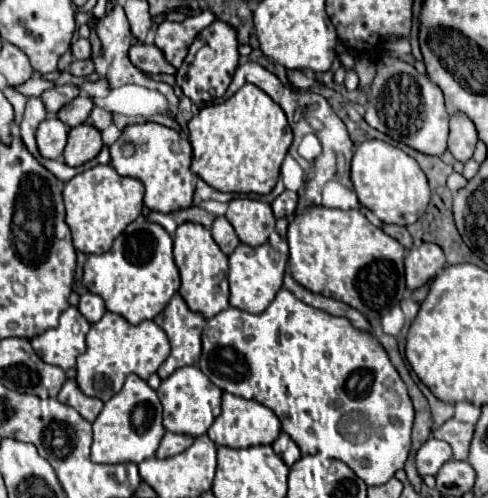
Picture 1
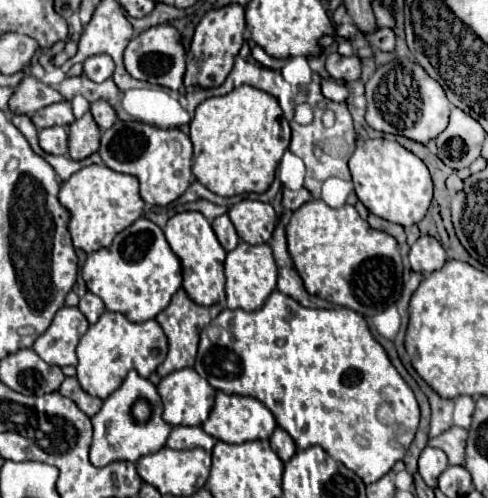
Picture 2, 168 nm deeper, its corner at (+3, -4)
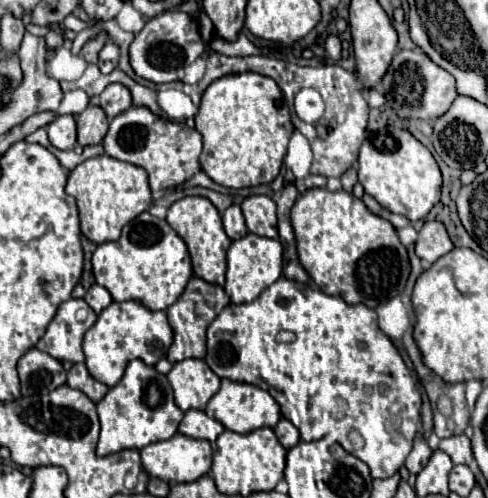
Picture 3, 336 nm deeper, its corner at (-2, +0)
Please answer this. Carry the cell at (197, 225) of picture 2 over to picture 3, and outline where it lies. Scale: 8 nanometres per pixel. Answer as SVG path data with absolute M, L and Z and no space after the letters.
M186 196L182 200L176 200L168 208L166 222L186 242L188 252L192 256L194 276L202 278L210 284L224 286L226 284L226 250L232 242L230 242L230 238L226 236L226 232L222 228L222 220L220 220L220 214L214 208L214 204L206 198L200 198L200 196Z

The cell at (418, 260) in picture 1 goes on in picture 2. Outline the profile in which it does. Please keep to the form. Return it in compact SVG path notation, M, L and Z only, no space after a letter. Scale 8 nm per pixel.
M421 236L411 246L409 262L415 272L435 272L447 262L447 256L433 236Z

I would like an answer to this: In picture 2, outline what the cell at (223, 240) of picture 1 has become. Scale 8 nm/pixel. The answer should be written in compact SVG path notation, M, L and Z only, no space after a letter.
M223 214L223 216L219 216L219 218L213 220L213 230L215 230L215 234L217 234L221 246L223 246L227 252L233 250L233 248L239 244L239 236L237 236L235 226L233 226L233 222L229 220L227 214Z

